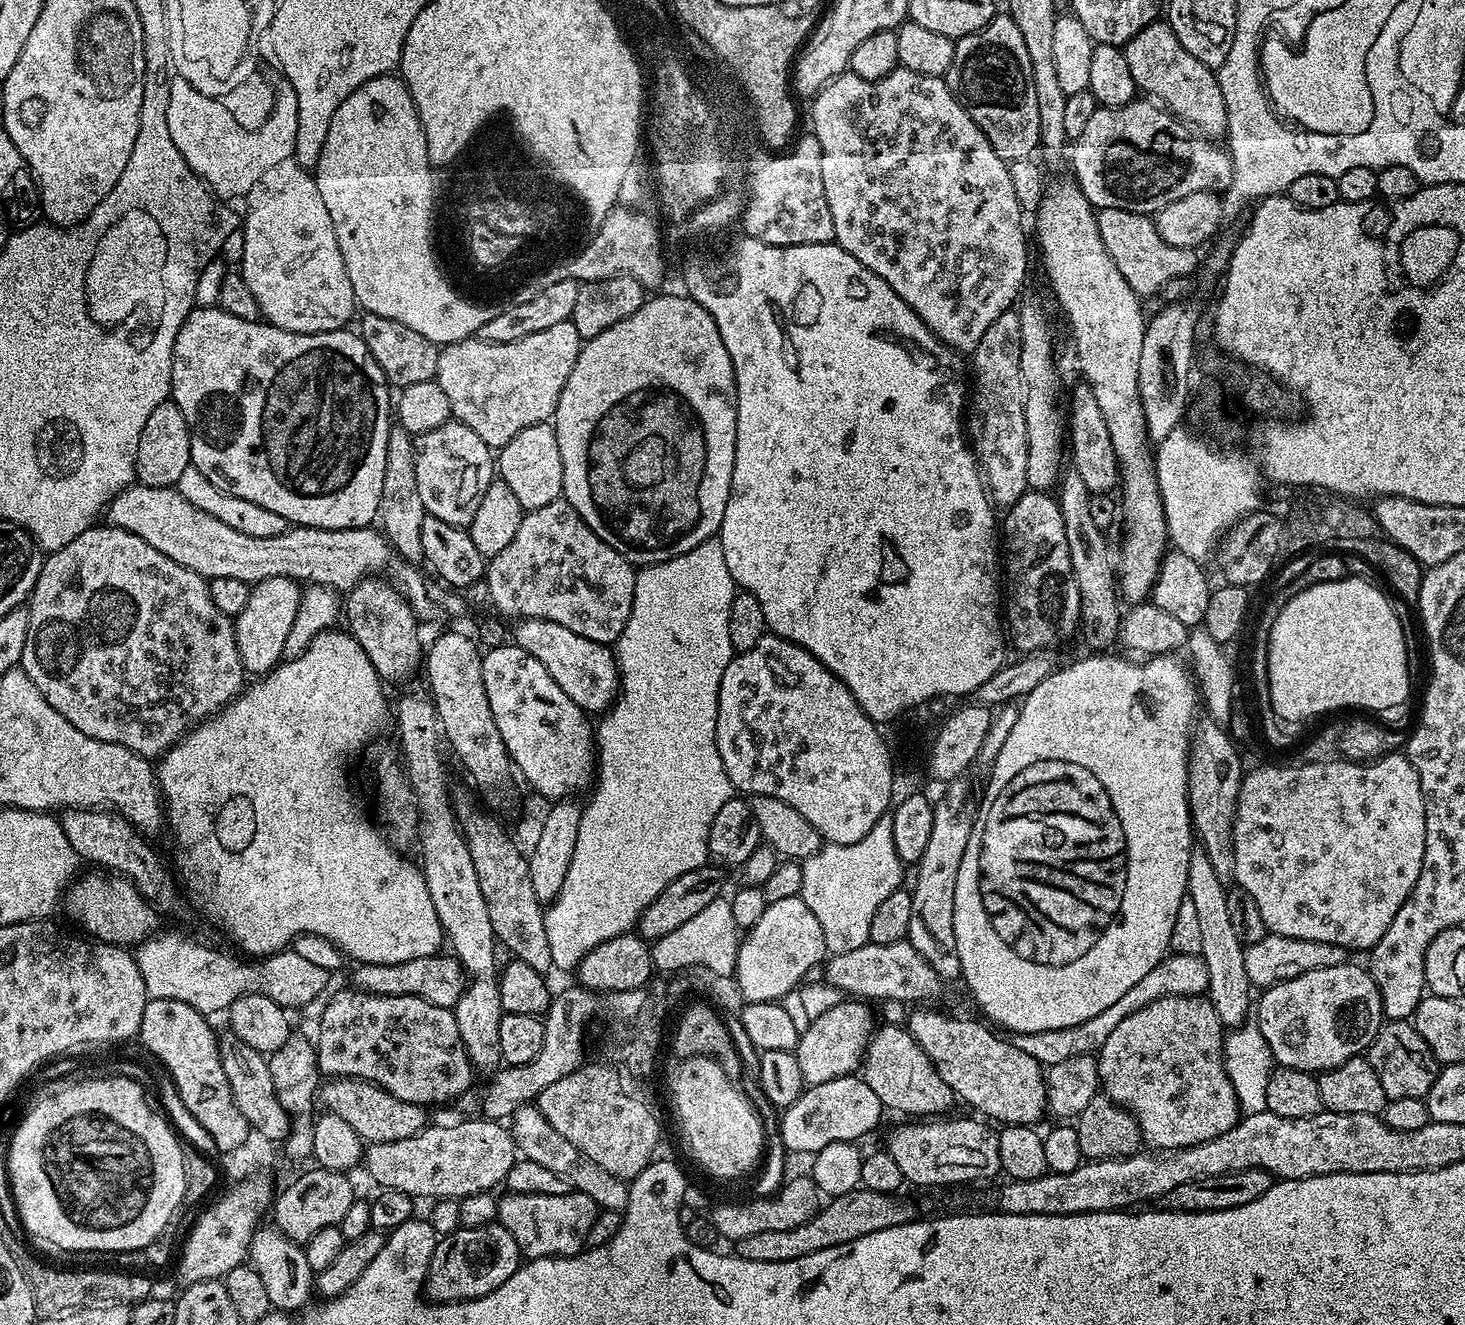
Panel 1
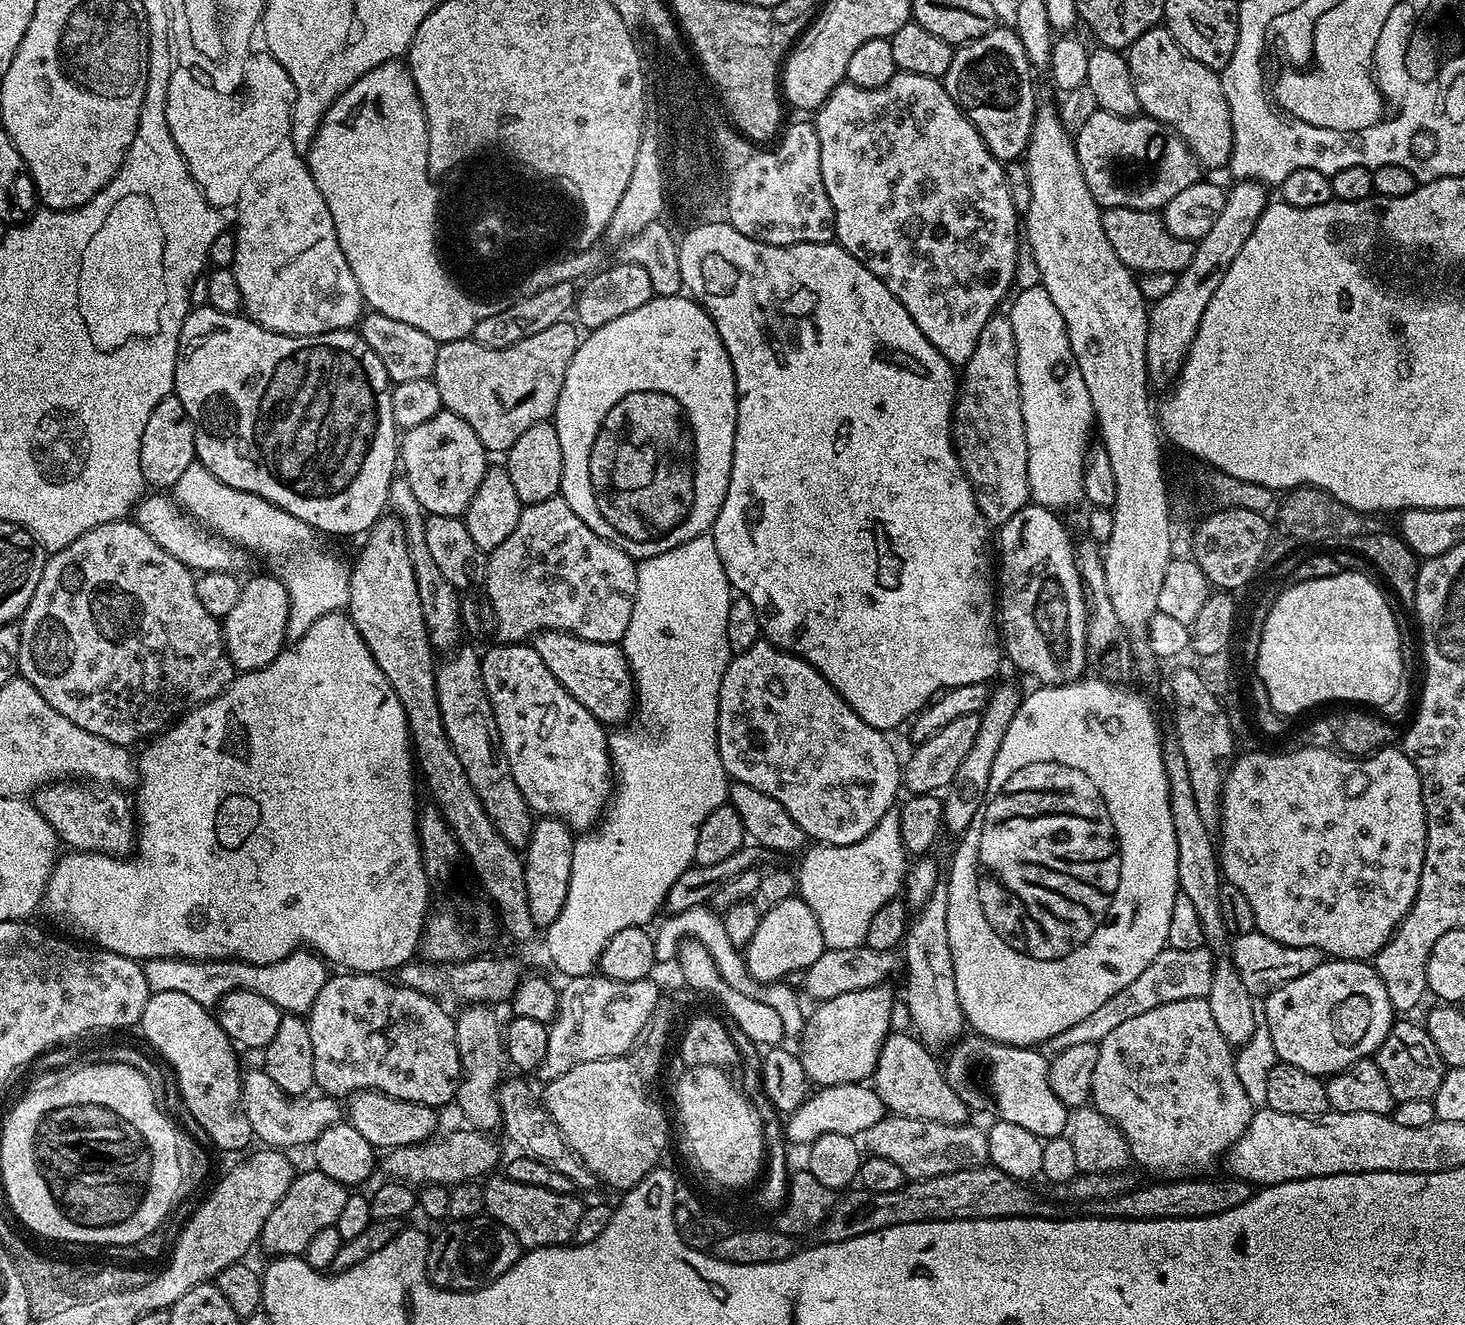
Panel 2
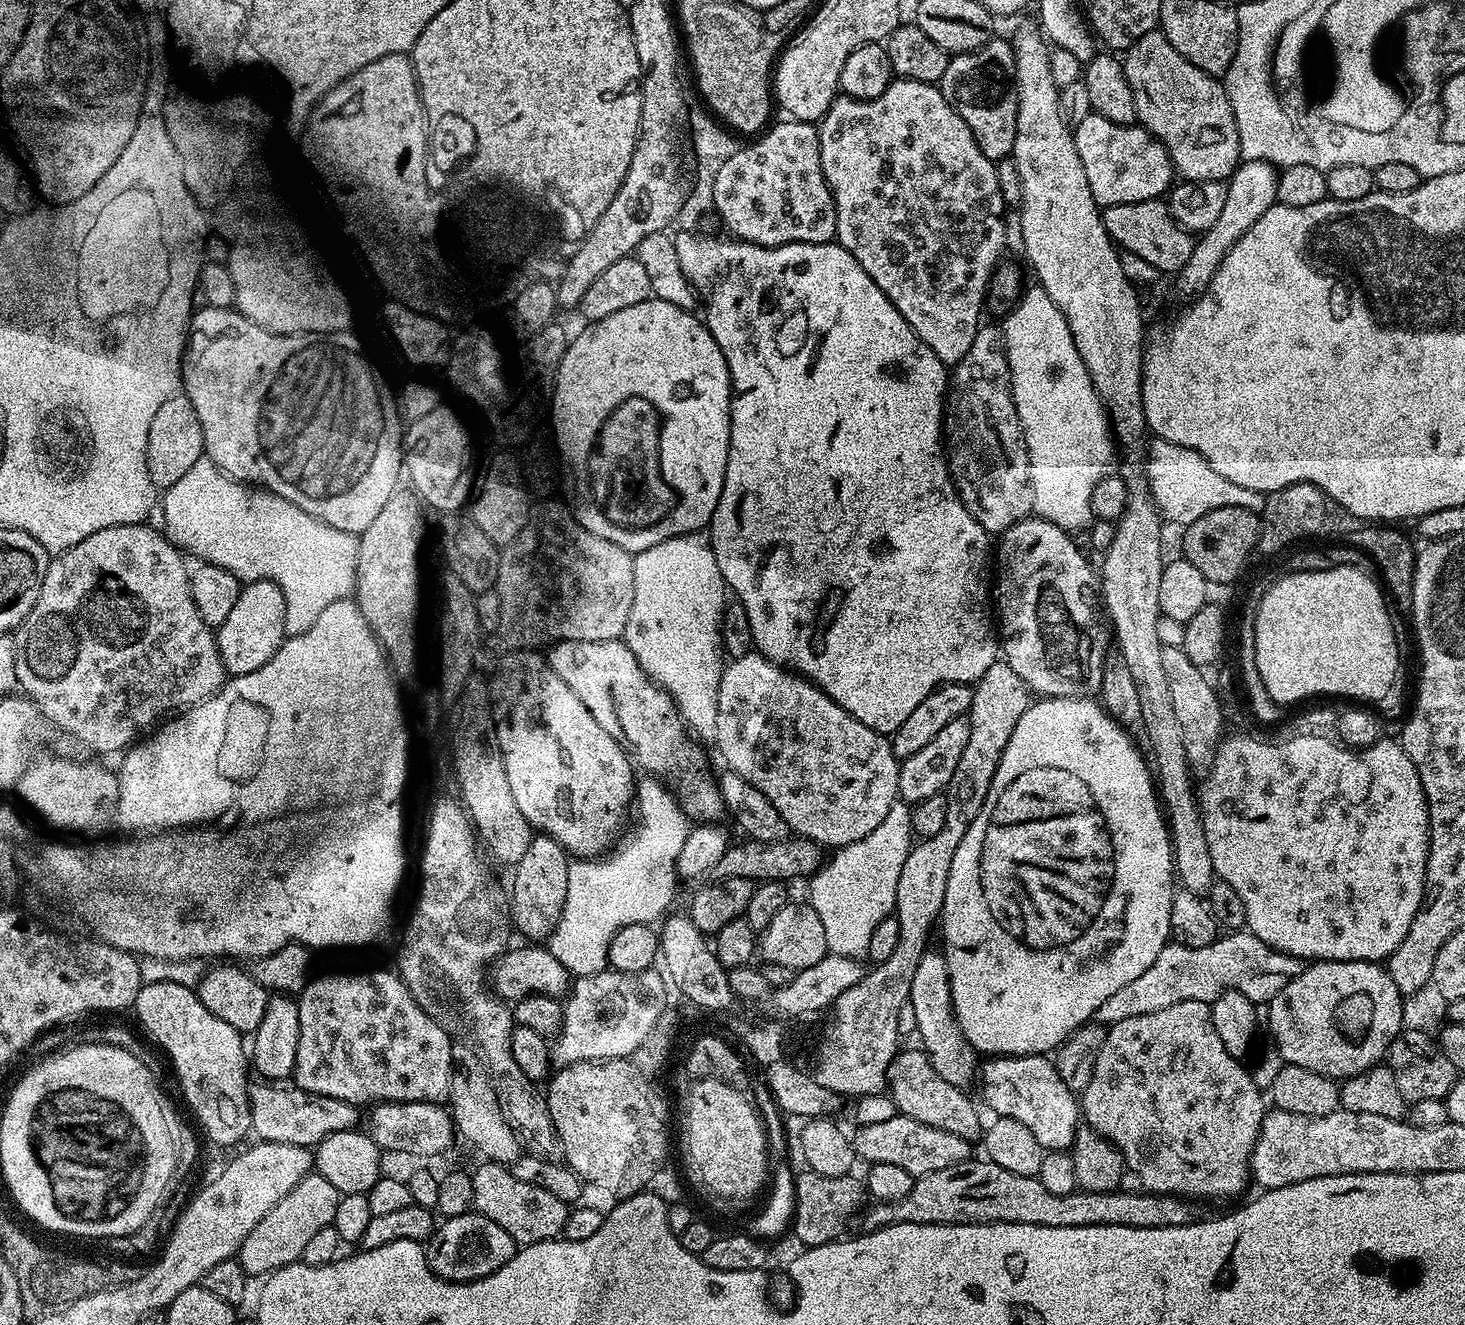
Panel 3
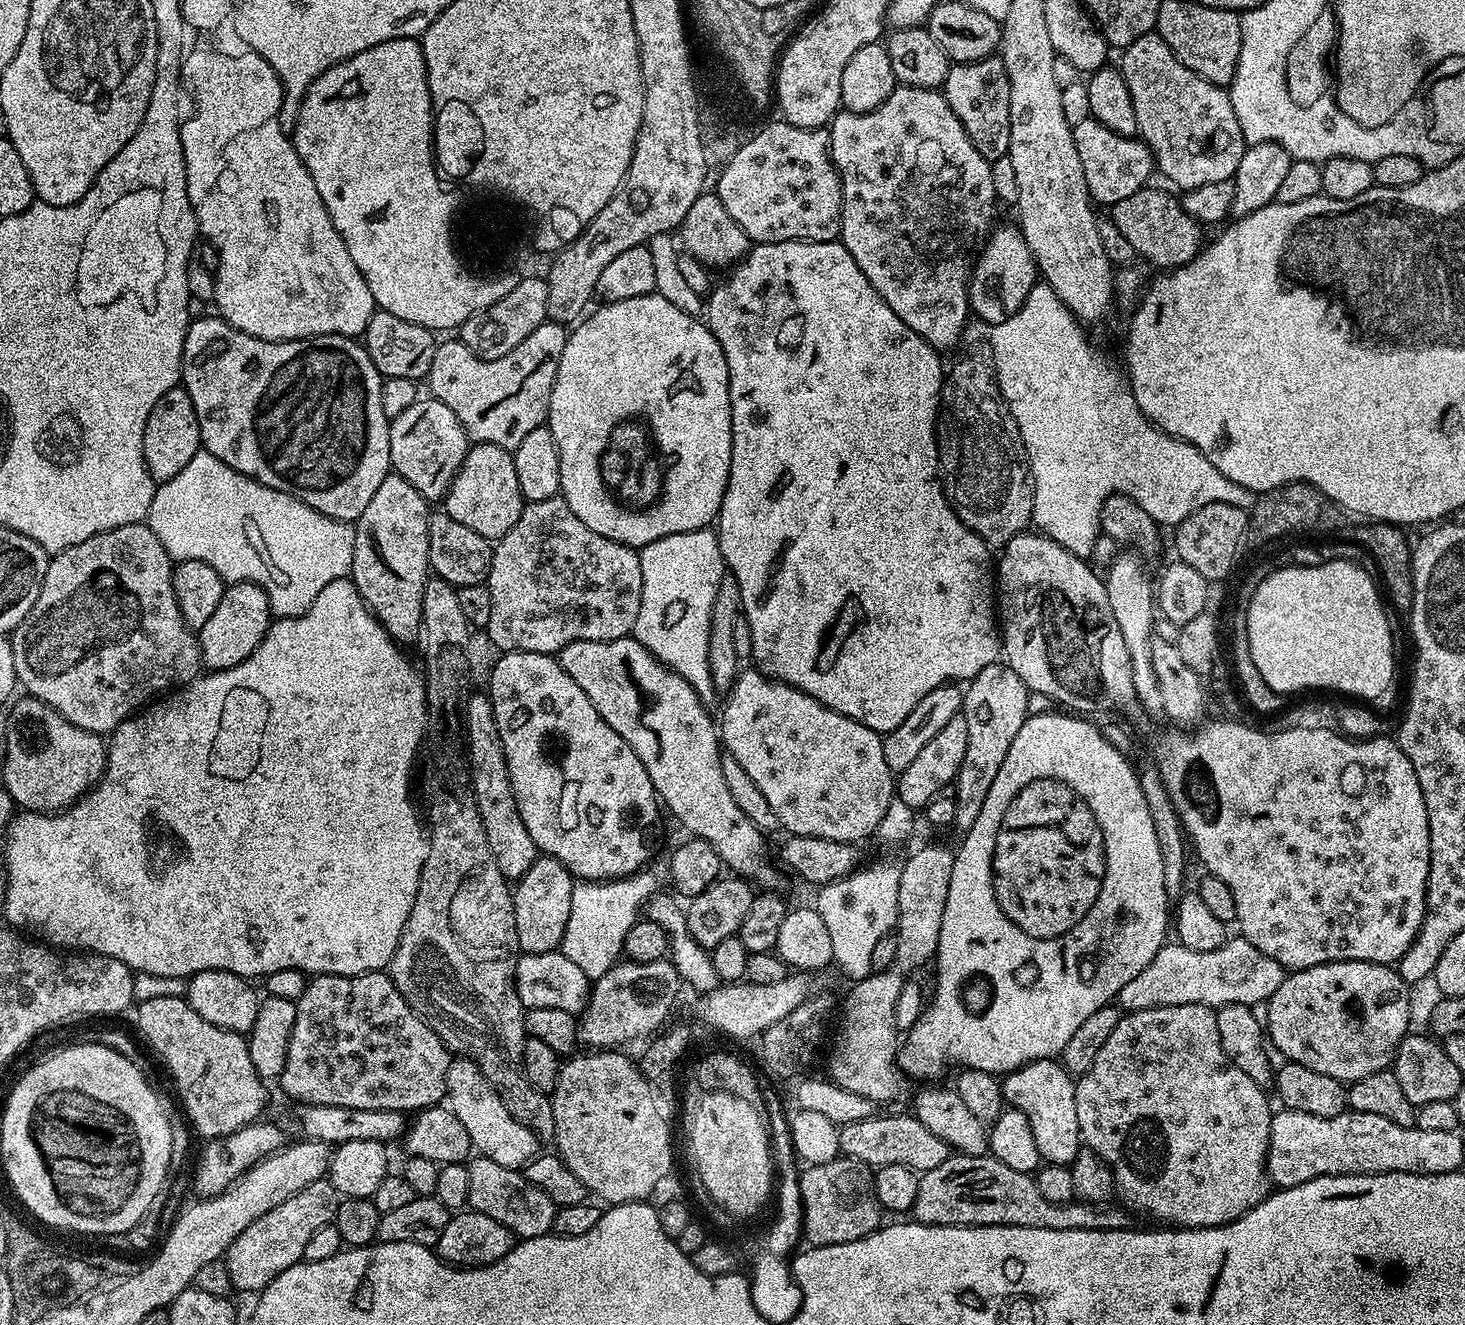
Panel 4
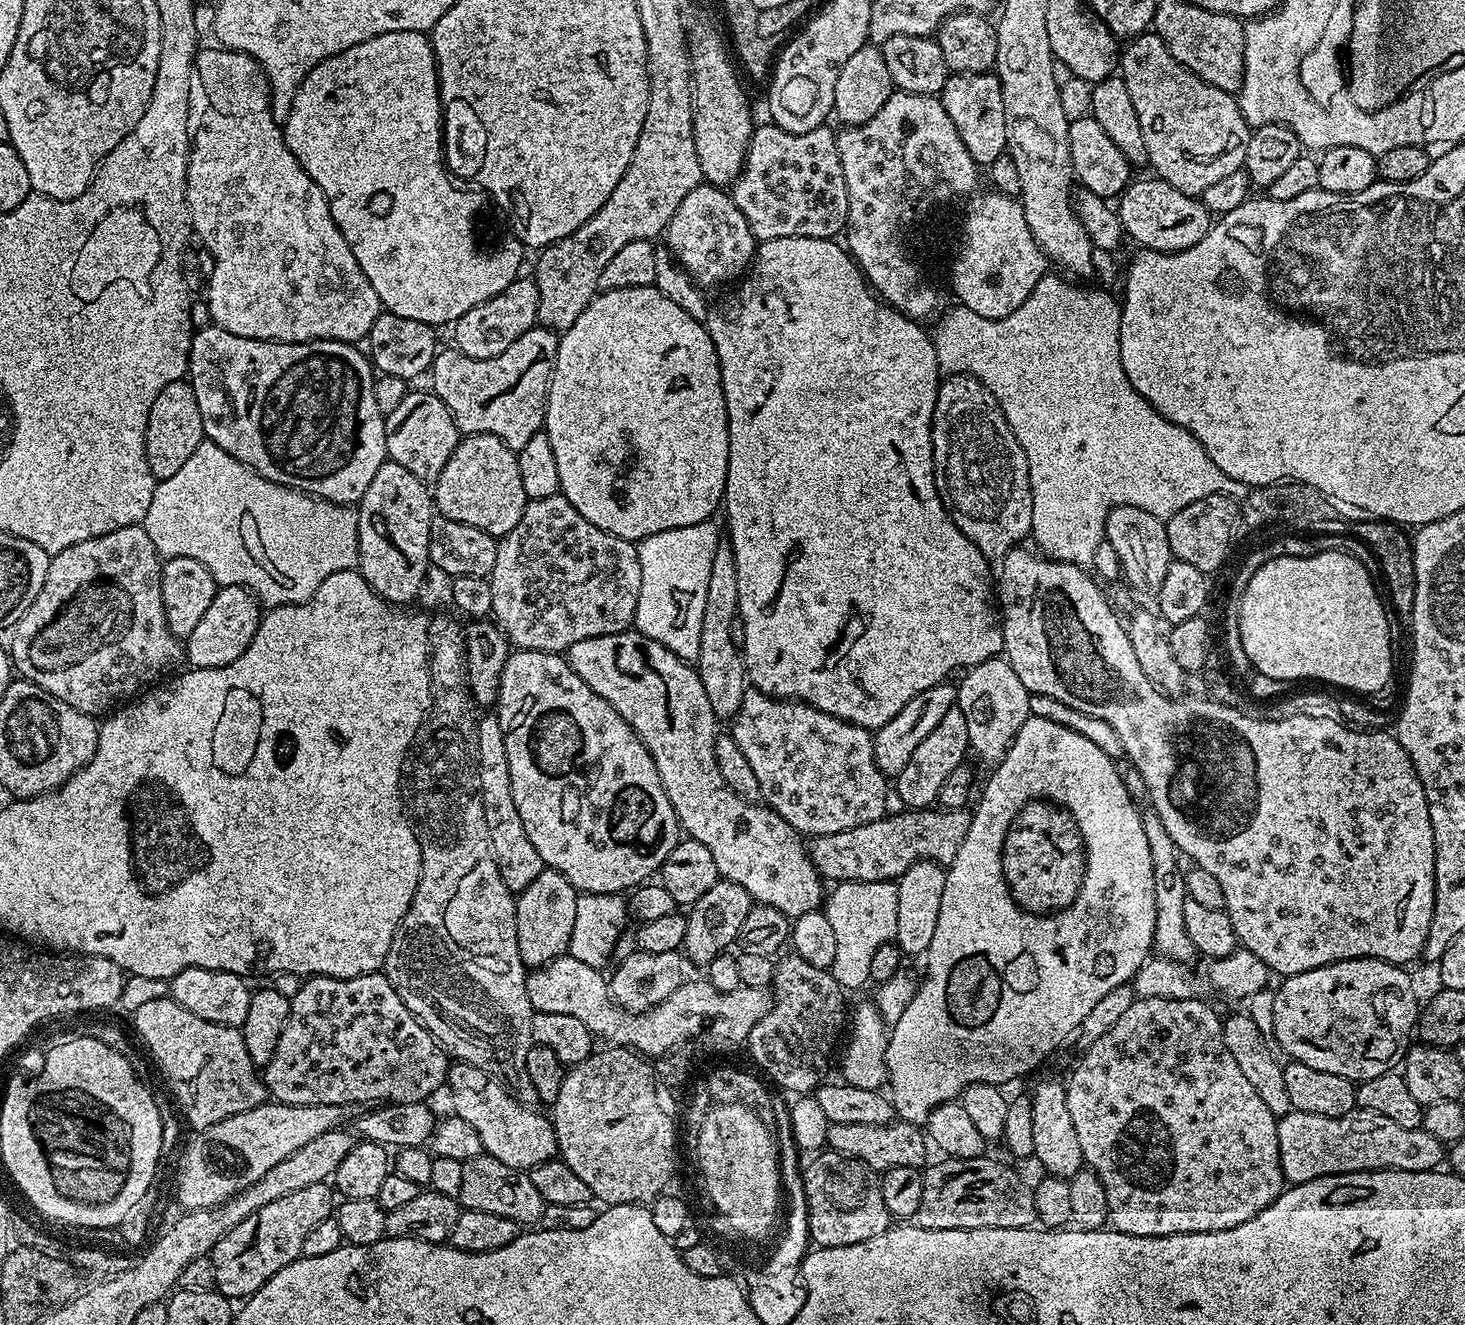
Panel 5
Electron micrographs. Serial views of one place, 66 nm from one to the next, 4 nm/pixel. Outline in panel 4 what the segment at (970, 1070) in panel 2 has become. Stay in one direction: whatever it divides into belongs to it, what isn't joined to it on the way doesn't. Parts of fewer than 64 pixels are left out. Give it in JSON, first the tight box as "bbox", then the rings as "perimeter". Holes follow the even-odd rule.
{"bbox":[1002,1059,1082,1166],"perimeter":[[[1059,1059],[1036,1060],[1007,1073],[1002,1080],[1002,1089],[1011,1107],[1026,1114],[1030,1130],[1034,1130],[1034,1143],[1038,1145],[1041,1161],[1071,1166],[1082,1151],[1078,1106],[1074,1106],[1076,1080],[1072,1073],[1067,1072]]]}

